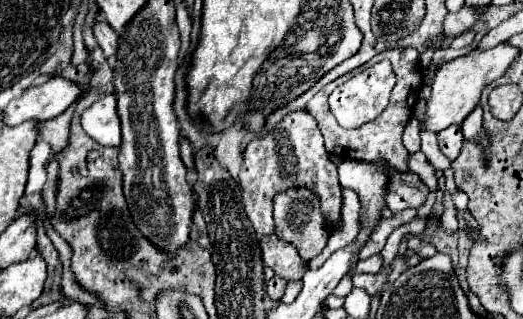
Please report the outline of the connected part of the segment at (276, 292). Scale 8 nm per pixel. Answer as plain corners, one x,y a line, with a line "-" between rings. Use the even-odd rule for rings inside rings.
273,276
273,278
267,282
267,296
273,298
273,300
281,300
281,296
283,296
283,292
285,292
285,286
287,286
287,282
285,282
283,278

